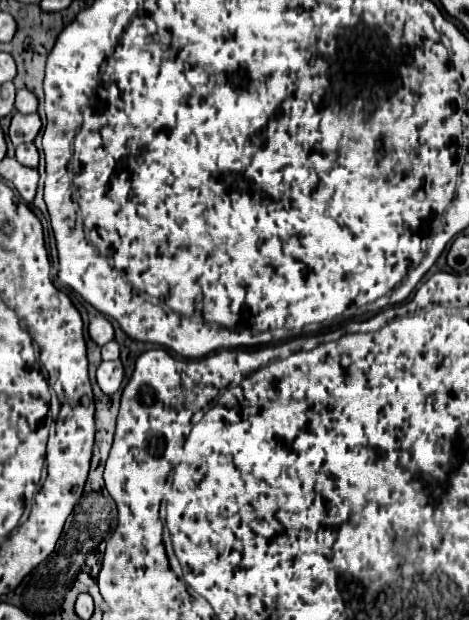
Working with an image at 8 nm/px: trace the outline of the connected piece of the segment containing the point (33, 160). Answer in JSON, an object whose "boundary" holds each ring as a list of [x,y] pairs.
{"boundary":[[[24,143],[16,147],[16,159],[26,167],[38,167],[38,149],[34,143]]]}

